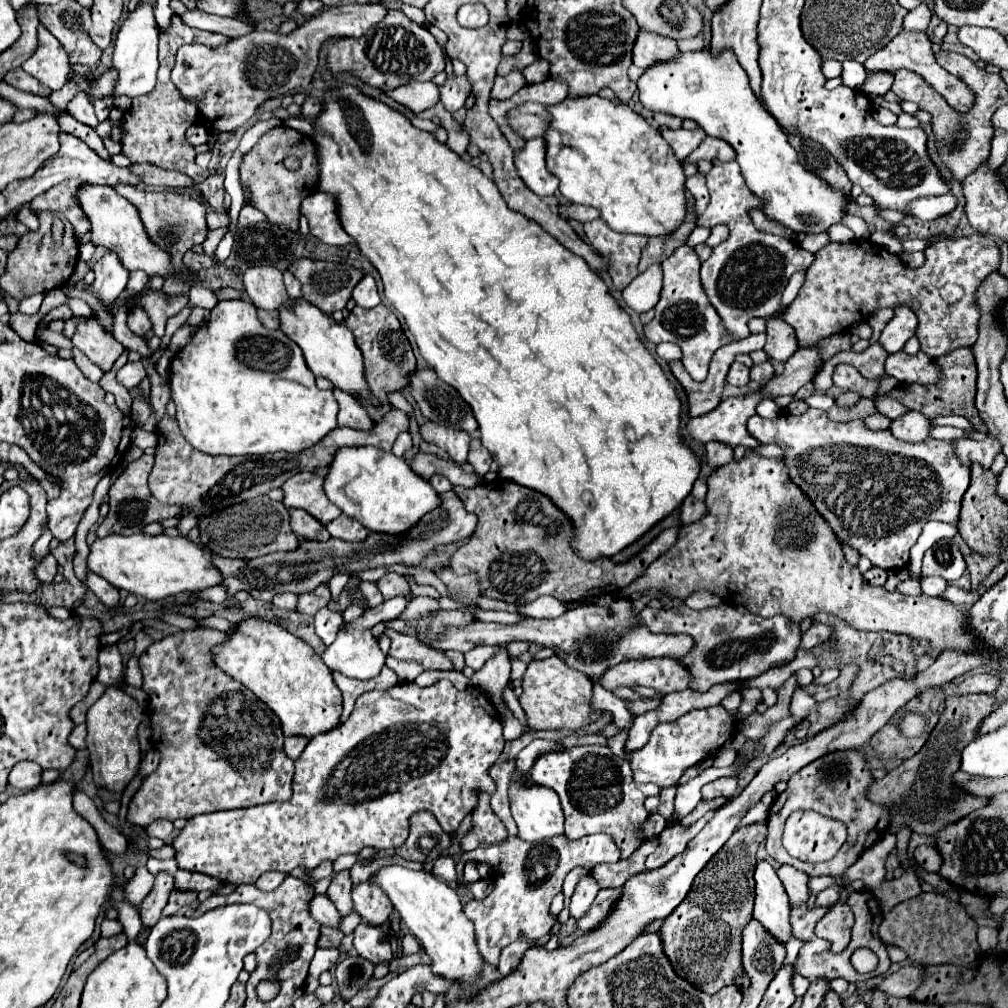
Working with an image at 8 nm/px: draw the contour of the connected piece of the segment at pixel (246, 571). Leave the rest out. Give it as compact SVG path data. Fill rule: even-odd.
M450 490L440 494L440 506L428 512L416 526L412 526L404 534L380 534L370 532L364 542L344 542L338 538L330 538L326 542L320 540L302 540L300 546L292 552L272 552L268 556L260 556L254 560L230 560L230 558L214 558L214 566L224 576L224 586L230 594L238 590L248 590L254 598L270 602L280 592L294 592L294 594L310 594L316 586L330 582L334 574L350 574L350 572L364 572L382 566L394 564L420 564L430 550L440 544L450 544L464 540L474 534L478 518L470 514L462 500Z

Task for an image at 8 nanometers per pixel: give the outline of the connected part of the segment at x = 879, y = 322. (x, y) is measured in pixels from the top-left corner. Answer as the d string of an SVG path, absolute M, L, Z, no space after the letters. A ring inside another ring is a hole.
M884 308L884 310L878 310L876 314L872 314L870 318L868 318L868 324L872 326L872 338L870 338L870 342L876 342L878 338L880 338L880 334L882 334L882 330L884 330L884 326L888 324L888 320L894 316L894 310L892 308Z

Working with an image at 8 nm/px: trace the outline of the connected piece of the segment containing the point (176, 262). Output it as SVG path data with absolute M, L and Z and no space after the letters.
M112 186L120 196L124 196L128 202L132 202L138 212L140 220L144 224L144 230L148 232L150 240L166 250L172 258L174 270L184 270L182 266L182 256L186 250L190 250L194 244L202 244L206 240L208 228L206 228L206 208L194 200L188 194L178 194L178 192L146 192L140 190L138 186Z

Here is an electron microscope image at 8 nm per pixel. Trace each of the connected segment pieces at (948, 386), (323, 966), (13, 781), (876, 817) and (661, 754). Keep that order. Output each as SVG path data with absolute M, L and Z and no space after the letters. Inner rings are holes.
M958 348L946 356L940 356L936 360L940 364L940 368L944 370L944 376L940 378L938 384L934 386L922 386L922 384L900 384L896 386L890 396L898 402L902 402L906 408L920 412L928 418L938 418L938 416L948 416L948 414L958 414L964 416L982 432L982 424L978 416L978 410L974 408L974 394L976 394L976 364L972 358L972 350L970 348Z
M330 946L330 948L318 948L316 954L314 954L314 958L312 958L310 970L308 970L306 992L314 992L316 986L318 986L318 976L324 970L330 970L336 962L338 962L338 948L334 948L334 946Z
M18 762L10 770L8 784L26 792L26 790L32 790L40 784L40 774L42 774L42 768L36 762Z
M840 750L840 752L824 754L816 762L810 762L808 766L798 770L788 780L788 788L782 794L778 794L770 806L768 836L766 836L768 854L780 864L790 864L798 870L802 868L810 876L842 876L860 858L860 854L864 850L868 850L870 846L874 846L876 840L880 840L888 830L888 808L874 804L868 798L868 790L870 790L872 782L874 782L874 776L868 768L864 752L860 752L860 750ZM794 810L814 810L818 814L824 814L828 818L834 818L834 820L840 820L846 824L848 840L842 844L842 848L838 850L838 854L832 860L820 862L820 864L810 864L810 862L792 858L784 850L782 830L784 830L786 818Z
M710 706L710 708L704 708L704 710L693 710L680 717L676 722L659 724L652 731L652 736L650 736L646 746L642 746L638 750L626 750L626 746L624 746L624 754L626 754L626 758L632 766L632 774L634 774L636 784L654 782L660 788L668 788L668 786L676 786L676 782L680 780L680 776L684 774L686 768L696 766L704 758L716 754L736 734L736 730L738 730L738 710L728 712L724 706Z

